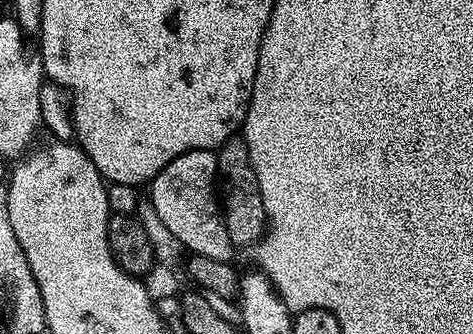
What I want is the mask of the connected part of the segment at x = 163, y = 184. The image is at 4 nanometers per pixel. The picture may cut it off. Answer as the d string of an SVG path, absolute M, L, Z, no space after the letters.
M193 150L173 158L148 184L148 201L156 216L172 236L190 254L208 256L208 260L230 262L236 253L222 218L220 194L216 189L218 156L212 150Z

